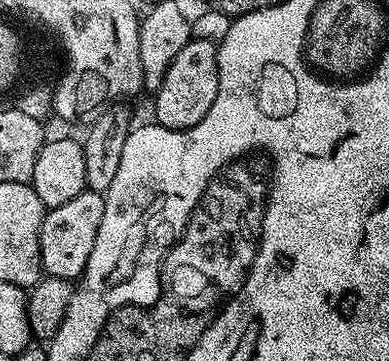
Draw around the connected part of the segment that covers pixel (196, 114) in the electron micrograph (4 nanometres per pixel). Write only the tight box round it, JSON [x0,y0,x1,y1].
[154,40,218,132]

